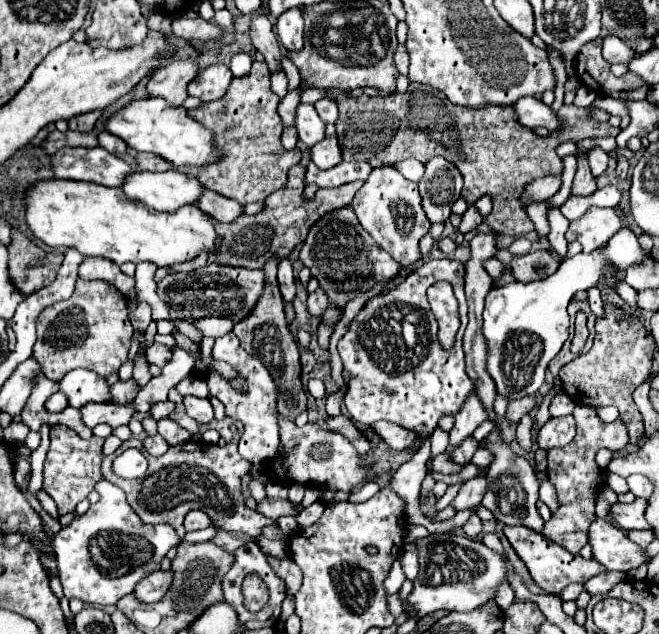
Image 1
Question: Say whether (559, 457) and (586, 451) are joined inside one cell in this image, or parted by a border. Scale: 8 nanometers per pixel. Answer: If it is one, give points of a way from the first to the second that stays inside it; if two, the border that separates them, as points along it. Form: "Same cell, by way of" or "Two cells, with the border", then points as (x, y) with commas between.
Same cell, by way of (573, 457)

